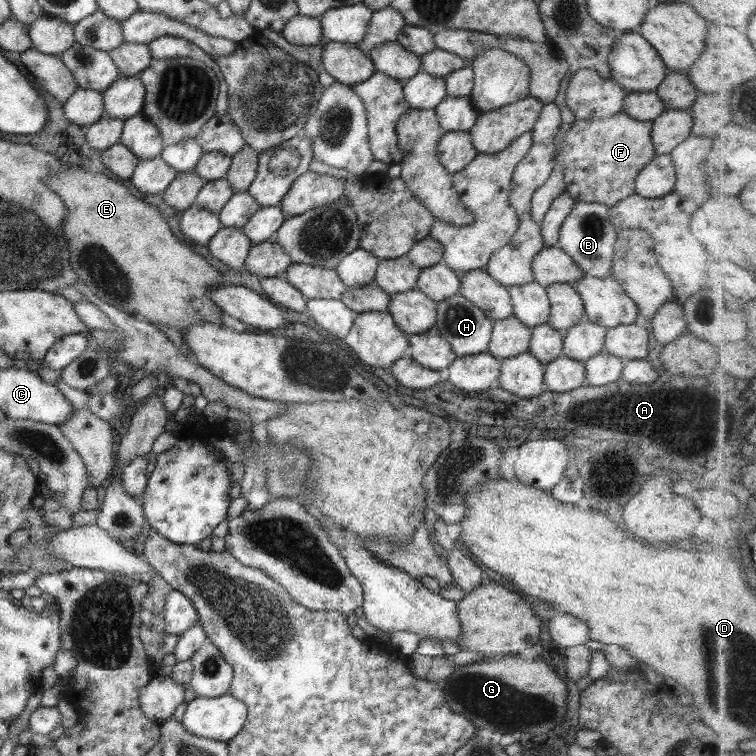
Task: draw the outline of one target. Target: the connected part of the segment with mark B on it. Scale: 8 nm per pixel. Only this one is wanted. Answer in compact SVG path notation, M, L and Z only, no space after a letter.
M576 202L561 223L555 246L567 253L583 275L607 278L612 274L617 229L608 220L608 209L595 202Z

